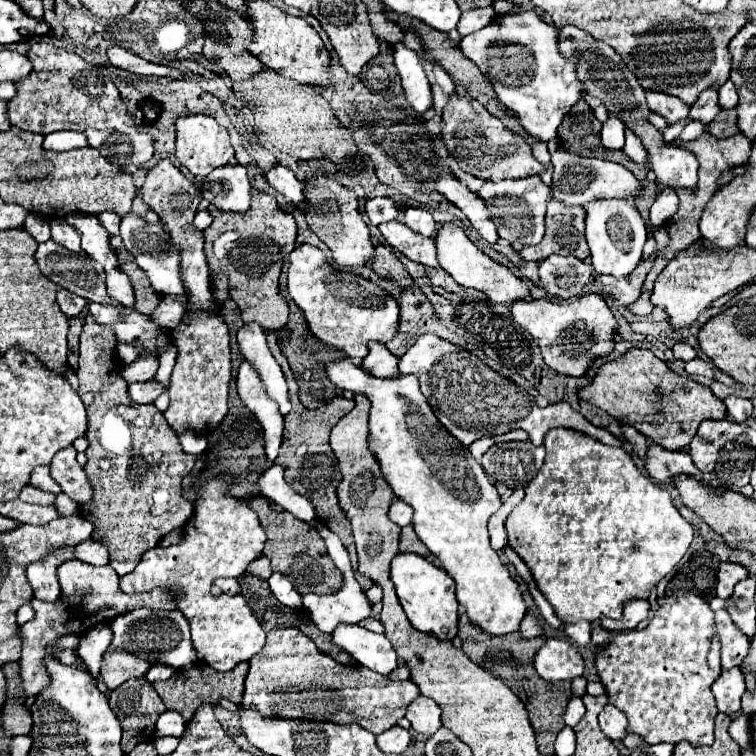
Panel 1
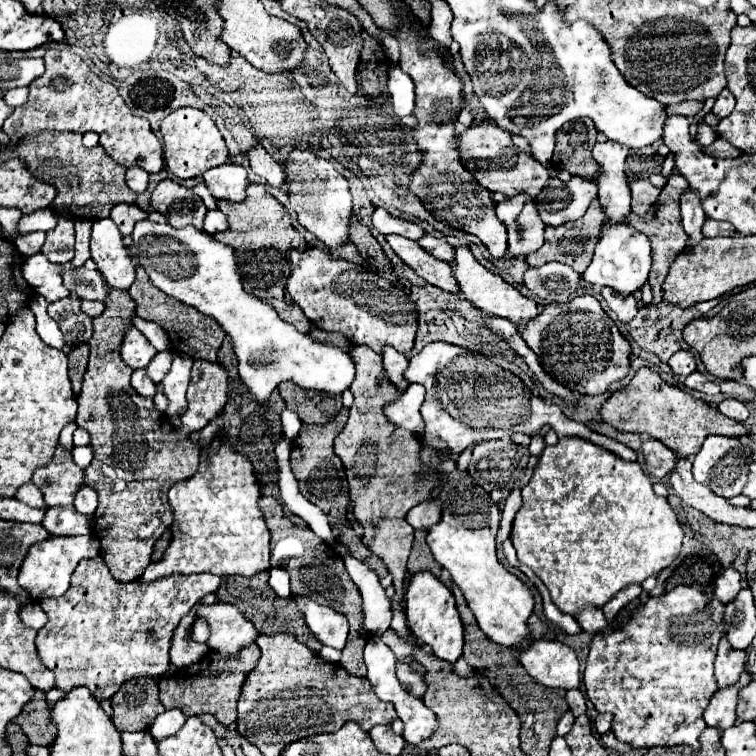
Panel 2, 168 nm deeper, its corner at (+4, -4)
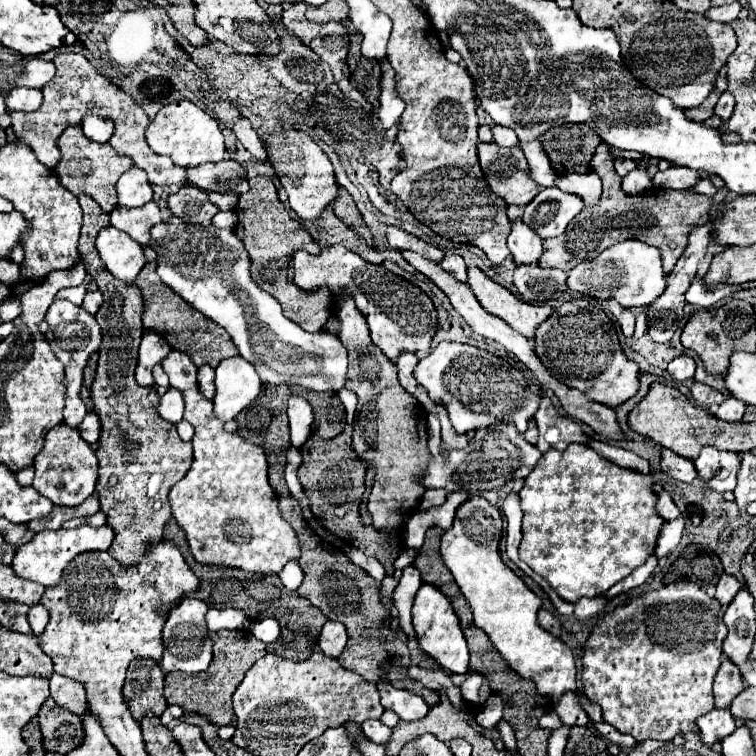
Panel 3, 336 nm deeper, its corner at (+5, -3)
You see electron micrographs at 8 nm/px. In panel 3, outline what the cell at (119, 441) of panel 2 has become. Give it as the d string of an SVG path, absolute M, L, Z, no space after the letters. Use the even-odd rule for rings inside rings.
M81 195L79 205L83 209L79 253L85 257L87 273L95 279L99 291L103 293L103 305L99 307L95 319L101 323L105 339L99 351L97 377L91 385L95 413L101 419L101 447L97 449L99 483L95 493L101 499L101 511L107 515L107 525L111 525L115 531L115 541L109 547L109 553L115 559L121 559L121 563L129 565L141 559L141 553L145 553L149 541L155 543L161 539L163 525L171 517L167 495L171 487L187 475L193 463L193 447L191 443L181 441L175 425L159 419L159 397L155 387L141 387L135 381L137 349L143 335L143 293L135 283L115 279L95 249L97 233L111 225L109 213L101 211L101 207L89 195ZM111 477L117 481L115 487L109 487Z

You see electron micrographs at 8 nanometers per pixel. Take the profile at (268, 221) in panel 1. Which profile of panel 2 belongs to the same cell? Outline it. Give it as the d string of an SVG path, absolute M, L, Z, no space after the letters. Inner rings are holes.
M250 184L248 186L248 196L240 204L226 204L218 202L218 210L222 210L228 218L228 230L214 234L214 240L230 244L236 250L238 258L238 274L242 276L244 290L262 302L270 304L278 316L292 324L298 332L308 332L312 328L310 320L306 320L304 312L292 304L292 308L284 302L284 288L288 280L288 260L286 252L290 248L296 250L306 250L306 242L302 234L290 224L290 214L288 210L266 192L262 184ZM256 242L256 244L254 244ZM262 242L262 244L258 244Z

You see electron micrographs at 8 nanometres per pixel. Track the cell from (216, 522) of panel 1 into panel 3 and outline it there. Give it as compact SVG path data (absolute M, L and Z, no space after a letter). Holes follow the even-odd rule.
M171 351L163 363L165 373L169 375L171 387L179 389L185 401L183 419L195 427L193 449L195 459L189 473L171 489L169 501L173 509L173 517L185 529L187 541L193 557L203 565L225 565L247 571L273 571L279 573L283 565L301 555L301 545L293 527L281 517L279 499L275 497L269 481L267 481L267 457L261 445L253 445L235 433L225 431L225 421L221 421L213 411L213 401L205 399L197 387L197 365L189 359L189 355L181 351Z

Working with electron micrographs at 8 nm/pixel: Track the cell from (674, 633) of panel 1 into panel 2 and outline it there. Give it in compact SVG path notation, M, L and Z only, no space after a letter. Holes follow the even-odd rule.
M676 586L674 590L658 596L658 598L650 598L644 606L640 606L628 624L624 624L622 628L614 628L614 630L608 630L608 634L598 634L594 636L592 644L590 644L590 654L588 654L588 660L586 660L586 670L584 670L584 686L586 686L586 694L588 698L592 700L592 704L596 706L598 712L610 712L614 716L612 720L612 732L616 734L618 740L622 742L628 742L632 748L654 748L654 746L690 746L690 748L700 748L700 734L704 732L706 728L706 722L702 718L706 706L708 706L708 700L710 696L718 690L716 686L716 678L714 678L714 658L716 658L716 648L718 648L718 640L722 636L722 630L716 628L714 632L708 632L708 634L696 634L696 624L716 624L710 616L710 610L708 610L708 600L706 596L696 590L696 588L690 588L690 586Z

